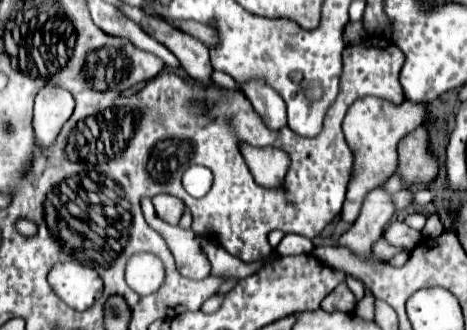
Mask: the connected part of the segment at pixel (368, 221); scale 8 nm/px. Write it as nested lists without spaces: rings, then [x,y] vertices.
[[[384,187],[370,191],[364,199],[364,205],[356,223],[350,227],[350,231],[346,231],[340,237],[338,243],[356,251],[358,255],[364,255],[364,257],[370,255],[372,243],[384,233],[394,213],[396,213],[396,205],[392,201],[392,195]]]

